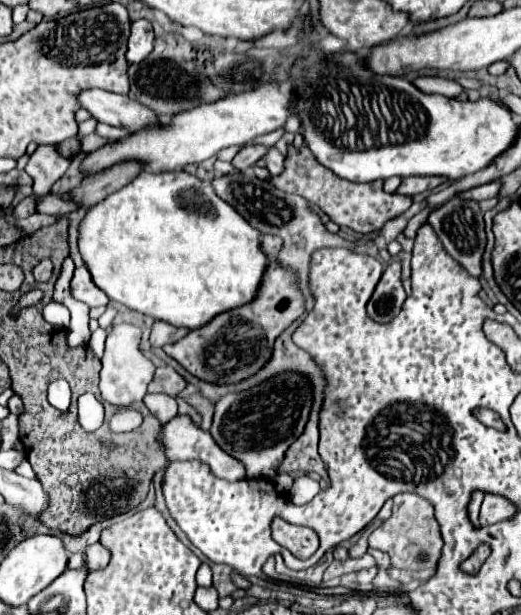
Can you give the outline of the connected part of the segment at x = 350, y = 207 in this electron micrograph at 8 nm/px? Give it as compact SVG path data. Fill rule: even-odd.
M289 146L289 156L285 160L285 172L279 176L273 176L271 180L279 190L289 192L289 194L299 194L307 198L311 204L317 204L331 218L331 222L339 226L347 226L359 234L371 234L375 230L381 230L385 222L401 216L411 206L409 196L385 194L383 180L355 184L355 182L337 178L331 170L327 170L315 160L315 156L311 154L307 146L303 146L301 150L295 150L293 146Z

